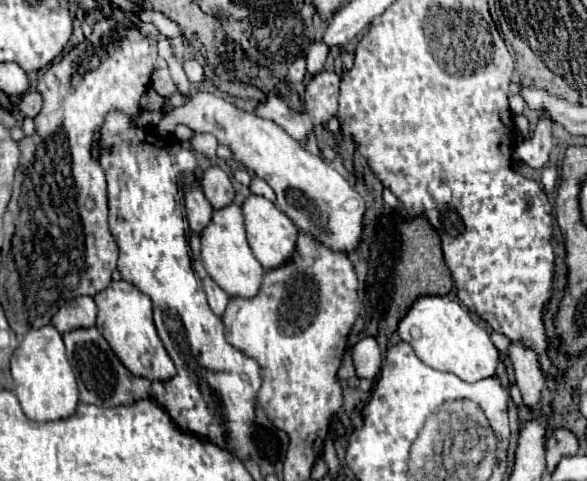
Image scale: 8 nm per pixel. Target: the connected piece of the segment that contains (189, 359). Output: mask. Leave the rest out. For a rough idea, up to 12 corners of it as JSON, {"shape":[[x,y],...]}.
{"shape":[[109,113],[119,273],[153,301],[177,375],[151,397],[245,463],[261,367],[191,267],[195,153]]}

